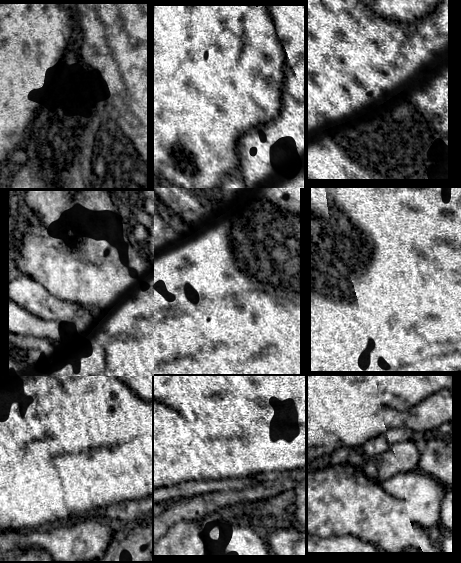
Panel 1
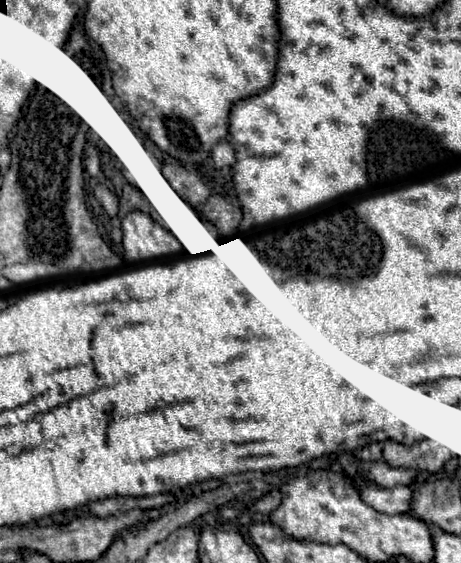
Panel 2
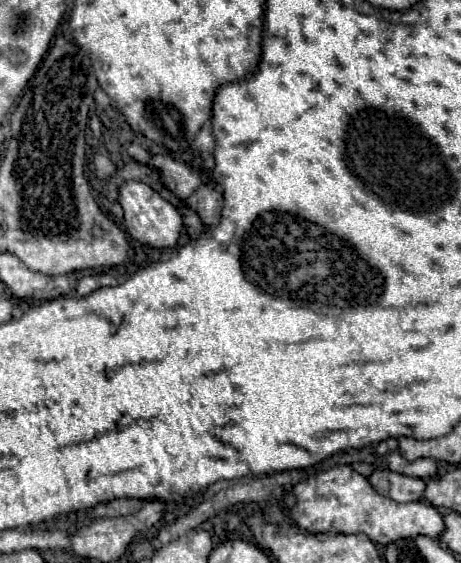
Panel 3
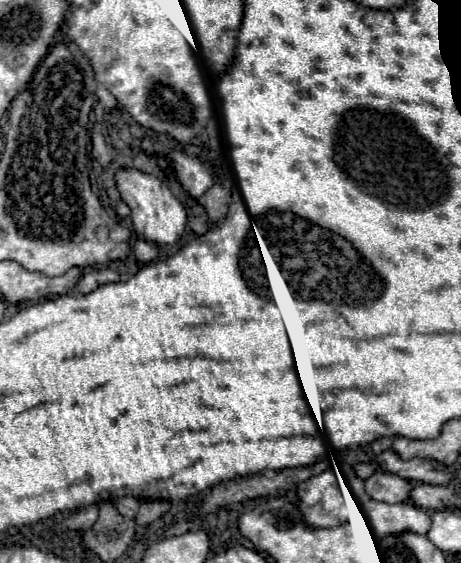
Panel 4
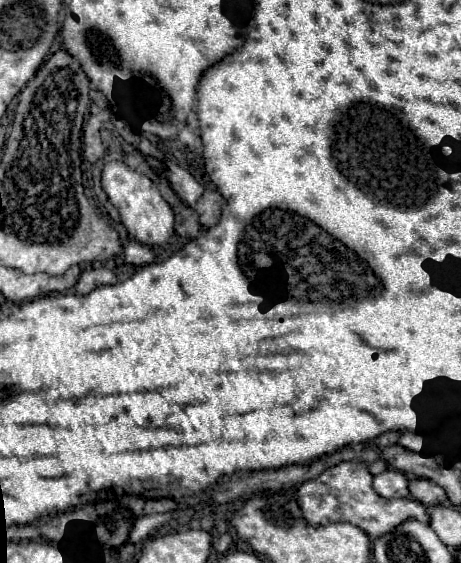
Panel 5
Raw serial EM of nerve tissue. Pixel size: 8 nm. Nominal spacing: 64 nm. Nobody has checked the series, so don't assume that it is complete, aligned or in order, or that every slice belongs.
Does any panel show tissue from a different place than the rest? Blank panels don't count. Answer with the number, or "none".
none

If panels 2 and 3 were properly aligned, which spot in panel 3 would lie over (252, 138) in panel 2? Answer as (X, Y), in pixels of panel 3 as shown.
(239, 128)

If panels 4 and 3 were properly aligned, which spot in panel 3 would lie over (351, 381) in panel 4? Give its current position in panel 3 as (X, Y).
(352, 381)

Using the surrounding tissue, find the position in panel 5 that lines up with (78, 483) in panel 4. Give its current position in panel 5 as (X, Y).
(77, 483)

